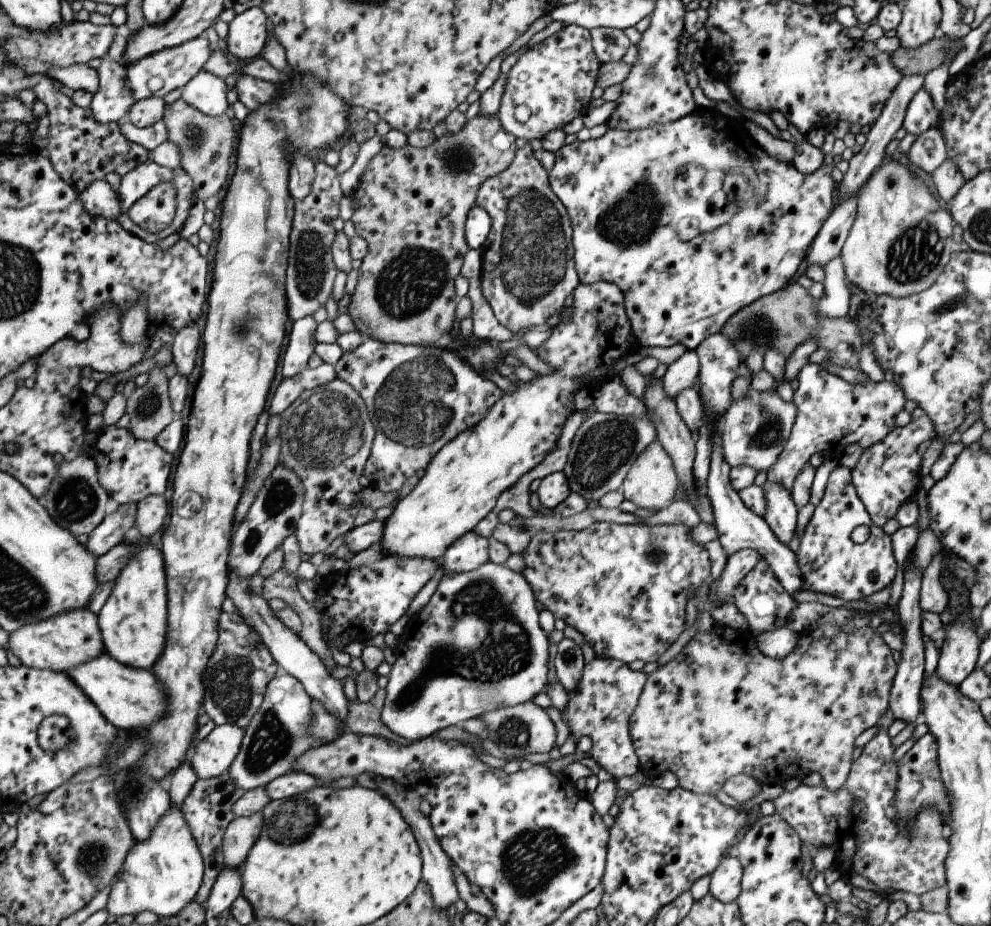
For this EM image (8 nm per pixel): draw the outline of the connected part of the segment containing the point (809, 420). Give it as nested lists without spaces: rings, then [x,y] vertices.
[[[805,363],[796,379],[798,386],[791,401],[797,407],[797,414],[783,450],[766,470],[766,482],[782,486],[789,494],[793,478],[803,470],[803,464],[811,454],[820,452],[836,458],[848,444],[858,443],[863,449],[874,445],[894,427],[893,420],[903,410],[906,400],[904,392],[893,380],[849,384],[824,371],[817,363]]]

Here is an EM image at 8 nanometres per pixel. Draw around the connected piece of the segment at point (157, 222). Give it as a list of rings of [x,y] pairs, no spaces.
[[[171,181],[158,182],[128,209],[128,217],[148,233],[165,230],[176,209],[176,188]]]

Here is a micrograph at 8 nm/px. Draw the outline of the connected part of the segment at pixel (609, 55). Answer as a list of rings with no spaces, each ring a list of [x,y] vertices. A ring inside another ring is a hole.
[[[595,27],[588,31],[594,55],[601,64],[619,62],[630,44],[623,31],[619,29]]]

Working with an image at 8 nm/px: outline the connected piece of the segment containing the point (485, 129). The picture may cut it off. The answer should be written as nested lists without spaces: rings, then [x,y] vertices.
[[[496,113],[487,116],[475,115],[465,121],[461,130],[456,130],[454,133],[446,132],[444,135],[432,140],[431,144],[428,144],[425,148],[412,147],[408,143],[398,149],[389,149],[382,145],[379,152],[368,161],[359,179],[358,187],[349,196],[353,210],[350,221],[354,224],[355,235],[363,237],[368,248],[364,257],[357,263],[357,284],[350,296],[345,298],[348,300],[347,314],[361,336],[380,340],[384,343],[423,346],[433,346],[445,339],[445,334],[448,334],[453,328],[454,308],[458,301],[453,292],[453,279],[460,272],[464,254],[468,249],[464,239],[464,222],[467,213],[476,201],[476,194],[481,183],[485,179],[503,172],[511,164],[516,151],[514,140],[515,137],[512,134],[503,130]]]

